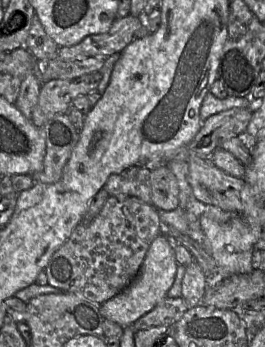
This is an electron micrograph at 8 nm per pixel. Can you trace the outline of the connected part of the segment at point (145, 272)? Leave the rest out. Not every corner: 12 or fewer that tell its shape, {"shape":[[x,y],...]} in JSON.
{"shape":[[154,239],[132,282],[100,305],[123,328],[168,297],[174,244]]}

